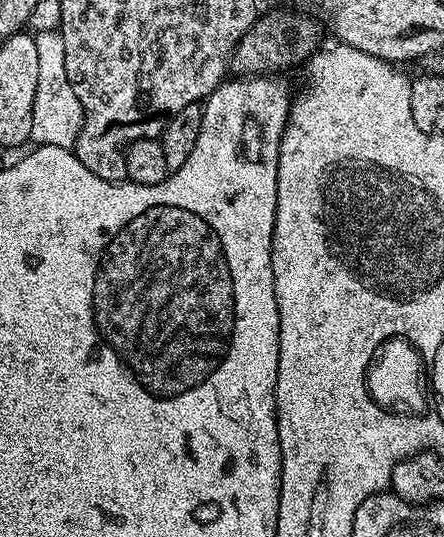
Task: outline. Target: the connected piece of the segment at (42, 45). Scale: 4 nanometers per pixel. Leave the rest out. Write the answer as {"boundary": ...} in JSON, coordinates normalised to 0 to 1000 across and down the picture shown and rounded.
{"boundary":[[[133,58],[77,63],[83,80],[83,177],[74,184],[70,263],[81,272],[117,270],[167,279],[169,261],[187,235],[187,201],[146,140],[146,73]]]}

